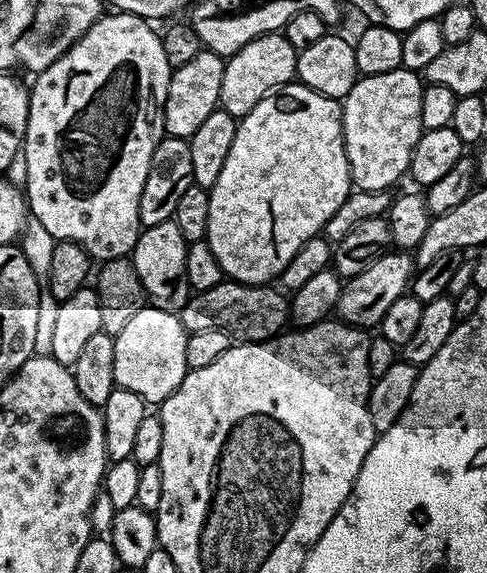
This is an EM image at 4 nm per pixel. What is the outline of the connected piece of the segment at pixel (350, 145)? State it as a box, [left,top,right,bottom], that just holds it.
[342,66,425,191]

